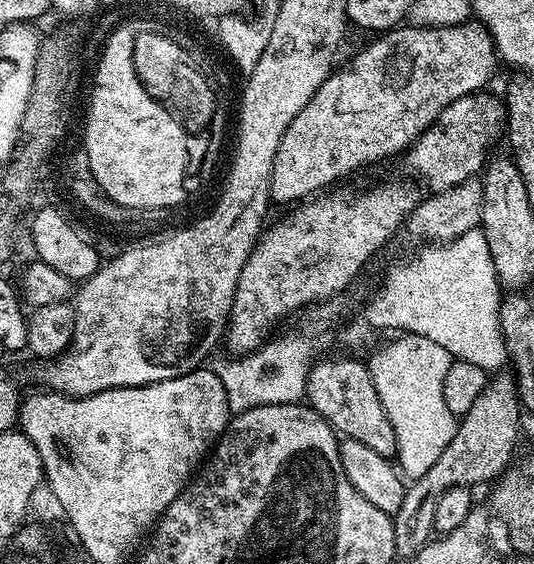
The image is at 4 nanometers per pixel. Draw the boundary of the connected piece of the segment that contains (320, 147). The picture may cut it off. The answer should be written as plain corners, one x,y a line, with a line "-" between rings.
467,20
461,22
459,26
416,26
413,24
403,24
393,30
379,33
375,38
378,39
375,42
368,43
347,66
339,65
337,69
330,73
324,80
324,84
320,84
316,96
312,96
312,100
308,100
308,104
304,104
304,108
300,108
300,112
296,112
296,120
292,120
292,124
288,124
288,132
284,132
284,140
280,140
280,148
276,148
276,160
272,164
270,197
275,203
301,203
303,200
309,199
311,196
341,183
338,182
341,178
346,177
353,170
360,169
361,166
368,165
369,162
380,162
392,154
399,153
398,155
401,155
435,122
440,116
440,112
444,108
448,108
448,104
452,104
452,100
460,100
469,94
485,91
489,87
486,85
489,84
490,77
494,74
494,69
500,66
500,59
496,51
494,51
492,36
486,31
486,27
477,20

